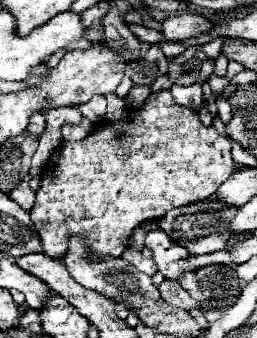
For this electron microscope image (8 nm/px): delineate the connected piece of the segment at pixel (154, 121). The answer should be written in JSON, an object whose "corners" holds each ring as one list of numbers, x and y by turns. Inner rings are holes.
{"corners":[[163,90,157,98,149,98,147,104,137,110,125,110,119,122,105,122,97,126,97,130,81,142,65,142,51,154,51,160,41,172,41,188,35,194,33,210,29,212,41,236,45,254,53,258,63,256,67,252,67,232,71,232,87,236,89,248,97,254,121,256,127,248,129,236,141,222,161,218,173,208,189,206,209,198,219,184,223,184,235,172,231,144,227,144,227,138,217,134,213,126,204,126,198,112,169,102,171,98,167,98,167,92,169,90]]}

